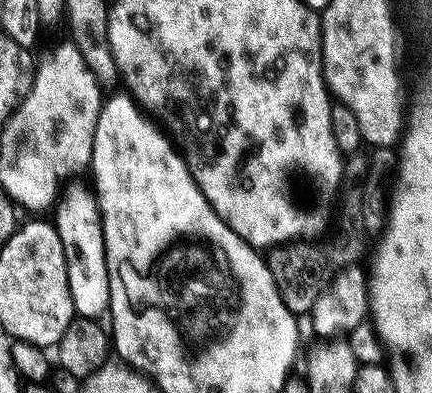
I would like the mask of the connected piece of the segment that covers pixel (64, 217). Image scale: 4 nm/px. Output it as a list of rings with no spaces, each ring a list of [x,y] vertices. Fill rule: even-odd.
[[[70,181],[55,203],[55,225],[67,260],[67,280],[73,297],[73,309],[82,317],[100,319],[109,308],[109,269],[105,255],[105,232],[96,193],[88,185]]]

